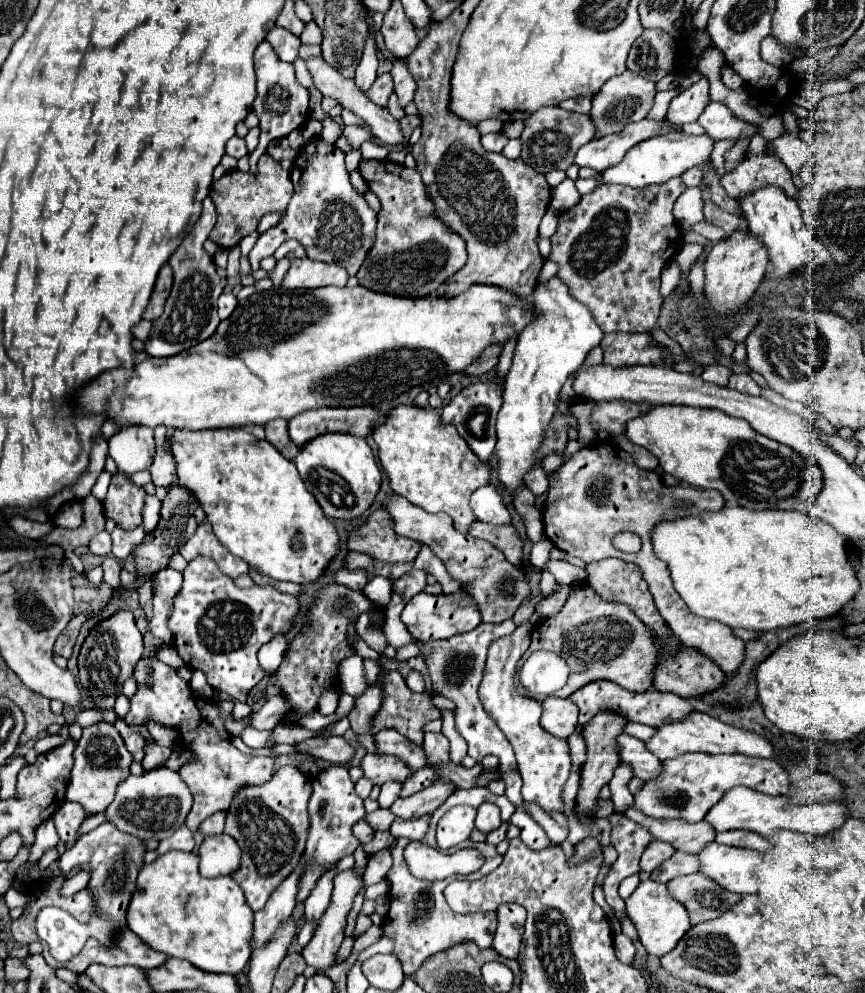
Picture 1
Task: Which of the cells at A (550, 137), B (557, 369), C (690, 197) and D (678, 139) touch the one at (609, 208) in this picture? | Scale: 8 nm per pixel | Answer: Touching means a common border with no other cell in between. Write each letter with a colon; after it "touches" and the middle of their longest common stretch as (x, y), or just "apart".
A: apart
B: touches (581, 302)
C: touches (673, 213)
D: touches (639, 187)

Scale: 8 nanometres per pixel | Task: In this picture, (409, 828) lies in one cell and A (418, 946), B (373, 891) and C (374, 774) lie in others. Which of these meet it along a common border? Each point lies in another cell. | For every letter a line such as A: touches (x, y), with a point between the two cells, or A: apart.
A: touches (404, 837)
B: apart
C: apart

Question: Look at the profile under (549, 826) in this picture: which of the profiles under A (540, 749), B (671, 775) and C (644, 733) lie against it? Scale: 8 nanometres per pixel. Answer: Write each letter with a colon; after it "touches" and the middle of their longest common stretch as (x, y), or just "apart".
A: touches (539, 806)
B: apart
C: apart

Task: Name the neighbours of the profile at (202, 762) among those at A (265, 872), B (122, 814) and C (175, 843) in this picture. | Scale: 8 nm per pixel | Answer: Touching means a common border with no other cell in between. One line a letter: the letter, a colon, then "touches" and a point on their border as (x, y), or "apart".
A: touches (248, 786)
B: touches (191, 794)
C: touches (188, 827)

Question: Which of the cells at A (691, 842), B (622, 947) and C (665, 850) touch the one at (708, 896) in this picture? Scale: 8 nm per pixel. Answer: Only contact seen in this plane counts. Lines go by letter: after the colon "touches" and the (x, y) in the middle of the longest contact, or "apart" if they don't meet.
A: apart
B: apart
C: apart

